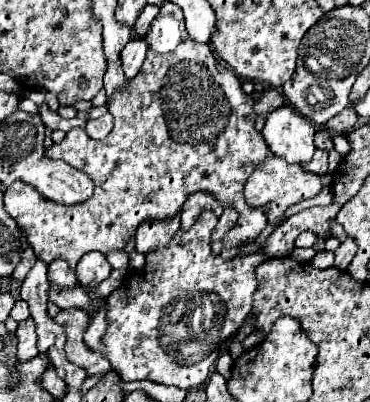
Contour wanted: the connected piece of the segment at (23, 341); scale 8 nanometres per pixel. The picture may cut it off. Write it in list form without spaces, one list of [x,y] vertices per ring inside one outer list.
[[[28,318],[26,322],[20,322],[18,324],[18,330],[16,330],[16,336],[18,336],[18,350],[16,350],[16,358],[18,362],[28,362],[30,358],[34,358],[38,354],[38,348],[36,348],[36,330],[34,330],[34,320]]]

